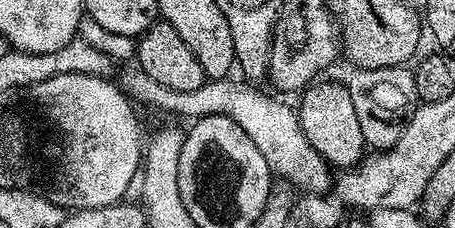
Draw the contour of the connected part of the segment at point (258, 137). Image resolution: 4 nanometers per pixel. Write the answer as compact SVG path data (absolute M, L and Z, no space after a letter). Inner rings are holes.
M132 69L124 75L123 87L134 102L149 103L163 111L189 117L188 119L217 115L229 117L253 141L274 176L309 187L307 189L311 191L326 190L329 183L329 164L304 137L296 110L265 93L255 91L246 82L243 84L233 80L229 77L210 79L195 90L181 91L169 89L168 86L153 81L143 71Z

